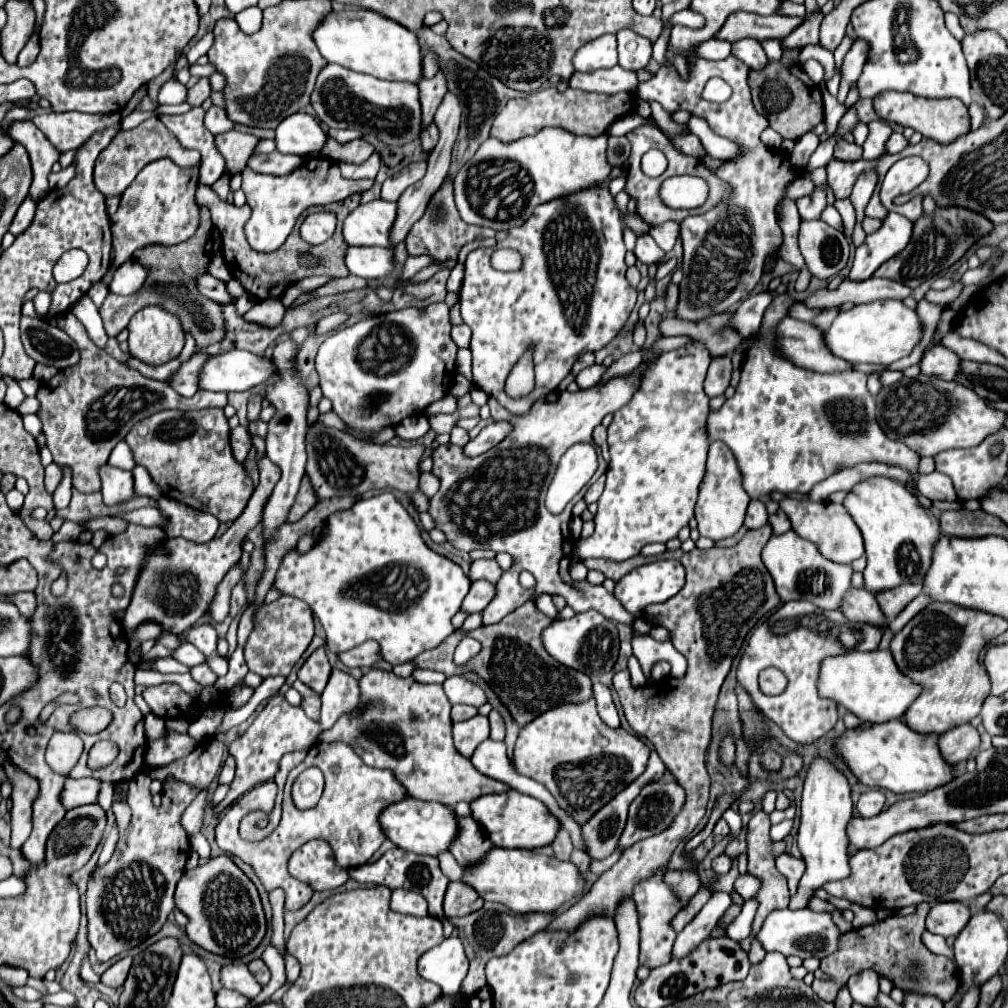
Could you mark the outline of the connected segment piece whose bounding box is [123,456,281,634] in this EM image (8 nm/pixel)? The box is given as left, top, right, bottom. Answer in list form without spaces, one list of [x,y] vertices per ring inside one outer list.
[[[267,456],[259,460],[259,472],[261,472],[261,480],[245,512],[229,526],[229,530],[221,538],[213,538],[205,544],[193,544],[191,540],[185,540],[185,538],[169,538],[167,554],[159,552],[157,556],[155,554],[149,556],[149,562],[139,576],[133,600],[123,616],[123,624],[127,632],[135,630],[145,620],[153,620],[153,622],[159,622],[171,634],[181,634],[201,616],[205,616],[207,606],[215,594],[215,586],[229,572],[229,568],[239,562],[241,558],[239,546],[247,538],[249,530],[253,530],[261,522],[263,508],[269,502],[269,496],[273,494],[277,480],[281,478],[281,470]]]

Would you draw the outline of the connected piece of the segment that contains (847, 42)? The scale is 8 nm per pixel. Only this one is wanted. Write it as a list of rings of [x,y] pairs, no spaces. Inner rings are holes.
[[[845,36],[842,40],[841,44],[836,48],[834,55],[835,66],[841,74],[841,64],[843,58],[845,57],[847,51],[849,51],[850,47],[853,44],[853,40],[850,37]]]

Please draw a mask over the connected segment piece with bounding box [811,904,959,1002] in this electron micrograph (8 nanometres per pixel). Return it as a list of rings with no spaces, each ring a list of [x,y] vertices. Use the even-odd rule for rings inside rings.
[[[919,904],[917,912],[907,914],[907,916],[899,916],[899,914],[891,914],[889,918],[871,924],[871,926],[863,926],[857,930],[851,930],[847,934],[841,936],[841,944],[839,950],[827,958],[821,960],[821,968],[831,974],[831,982],[821,982],[821,980],[813,980],[813,992],[825,1000],[825,1002],[833,1002],[839,988],[847,982],[847,978],[859,970],[865,968],[873,968],[879,974],[887,974],[893,982],[893,986],[905,990],[917,990],[917,992],[925,992],[925,994],[933,994],[937,998],[941,998],[943,1002],[951,1000],[959,980],[957,980],[957,970],[955,964],[947,958],[947,956],[937,956],[933,952],[927,950],[927,946],[921,942],[921,934],[925,930],[925,916],[929,912],[929,904]],[[913,966],[917,970],[917,978],[921,978],[923,984],[911,984],[907,980],[911,980],[907,968]]]

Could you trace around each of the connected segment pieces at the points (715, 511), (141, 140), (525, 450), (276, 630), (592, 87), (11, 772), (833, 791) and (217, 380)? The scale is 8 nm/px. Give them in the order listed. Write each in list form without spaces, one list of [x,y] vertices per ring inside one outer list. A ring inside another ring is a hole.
[[[713,442],[707,456],[707,474],[705,474],[705,480],[701,482],[699,500],[695,506],[699,534],[711,540],[723,540],[723,538],[735,536],[743,526],[749,500],[751,498],[741,484],[741,470],[737,468],[737,460],[733,452],[723,442]]]
[[[153,116],[133,130],[119,132],[109,142],[109,146],[99,154],[99,158],[95,162],[95,174],[93,174],[95,186],[107,198],[121,196],[123,190],[135,180],[135,176],[139,174],[139,170],[145,164],[149,164],[157,158],[163,158],[163,156],[169,156],[181,168],[199,168],[199,164],[201,164],[201,154],[199,152],[185,152],[185,148],[179,148],[177,138],[163,126],[163,122],[157,116]]]
[[[653,356],[627,374],[615,376],[575,394],[561,392],[553,394],[551,400],[539,398],[525,416],[513,416],[501,404],[497,404],[497,400],[489,398],[487,404],[491,417],[495,421],[513,424],[513,432],[509,432],[501,444],[477,458],[463,456],[463,450],[453,444],[439,446],[433,452],[433,474],[439,476],[441,488],[431,498],[429,514],[433,516],[437,528],[447,534],[447,542],[463,552],[471,552],[475,548],[509,552],[515,560],[513,568],[505,571],[496,583],[496,596],[481,612],[483,624],[501,622],[521,604],[528,600],[536,601],[539,595],[547,593],[563,596],[575,612],[593,608],[603,616],[633,628],[635,616],[629,614],[623,604],[603,586],[593,588],[589,582],[585,582],[585,588],[581,588],[579,582],[571,580],[569,556],[573,542],[567,526],[571,520],[571,506],[575,502],[571,502],[561,514],[551,514],[545,508],[545,492],[553,472],[557,470],[557,460],[561,460],[565,450],[577,442],[593,442],[593,428],[601,424],[605,414],[619,410],[631,400],[643,374],[651,368],[651,364],[655,364],[655,360],[657,358]],[[521,570],[529,570],[534,576],[534,588],[521,588],[518,580]]]
[[[281,596],[271,604],[263,604],[255,614],[255,628],[245,646],[245,662],[259,676],[289,676],[293,664],[303,656],[313,640],[313,612],[293,596]]]
[[[613,66],[609,70],[595,72],[575,72],[569,80],[571,88],[579,88],[583,92],[599,92],[599,94],[617,94],[617,92],[633,92],[637,90],[635,72],[623,70],[621,66]]]
[[[11,758],[3,762],[3,768],[13,784],[13,808],[11,808],[11,846],[21,848],[32,830],[32,805],[37,796],[37,782],[19,770]]]
[[[815,758],[807,770],[803,798],[801,798],[801,824],[799,824],[799,850],[807,864],[807,872],[799,882],[797,894],[791,898],[789,908],[799,910],[807,906],[807,900],[813,896],[815,888],[821,888],[829,880],[841,880],[849,876],[849,854],[847,854],[847,834],[845,826],[853,816],[851,786],[847,776],[833,766],[827,758]]]
[[[231,350],[207,360],[199,374],[199,388],[215,392],[245,392],[267,382],[275,374],[277,368],[273,368],[269,358],[245,350]]]

